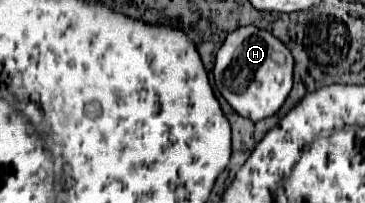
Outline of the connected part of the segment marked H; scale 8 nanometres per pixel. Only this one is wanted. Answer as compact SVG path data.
M252 25L238 27L226 37L224 45L216 53L214 83L236 113L260 121L272 117L292 91L292 65L294 59L280 39Z

